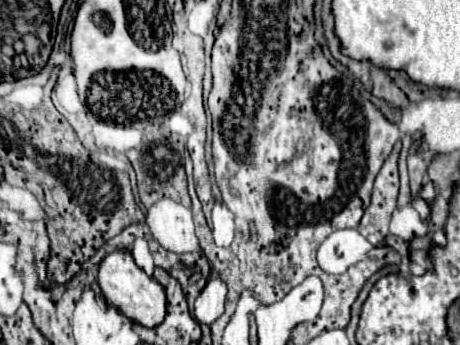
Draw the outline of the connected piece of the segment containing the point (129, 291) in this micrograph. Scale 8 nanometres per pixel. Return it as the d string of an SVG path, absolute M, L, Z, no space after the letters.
M114 250L114 252L106 254L106 258L100 262L98 284L102 288L102 294L104 294L106 302L110 306L118 308L132 322L138 322L138 324L142 324L146 328L154 328L154 326L162 324L164 314L166 314L164 288L152 276L146 276L146 272L140 266L136 266L130 252Z

